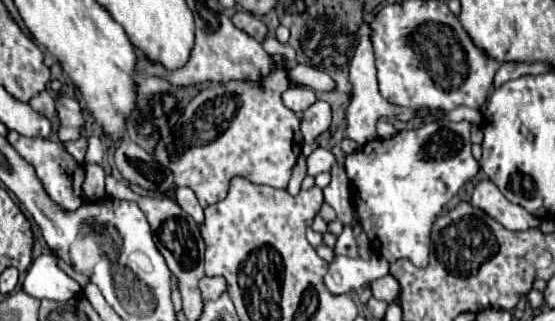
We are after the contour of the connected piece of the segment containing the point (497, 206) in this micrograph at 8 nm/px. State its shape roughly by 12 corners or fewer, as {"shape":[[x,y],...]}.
{"shape":[[481,181],[471,205],[505,229],[539,227],[523,207],[507,201],[497,185]]}

